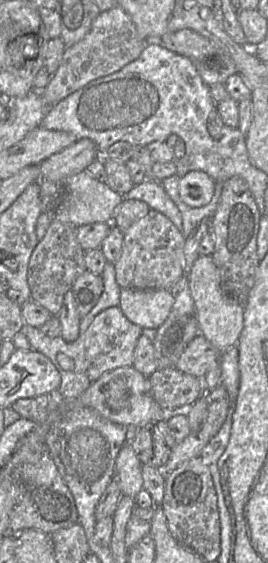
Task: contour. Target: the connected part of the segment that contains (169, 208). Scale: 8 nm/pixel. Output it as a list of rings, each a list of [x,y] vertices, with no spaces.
[[[147,178],[142,183],[134,185],[129,192],[122,195],[123,199],[144,201],[152,210],[156,210],[167,218],[182,232],[182,215],[165,192],[161,182],[154,178]]]

